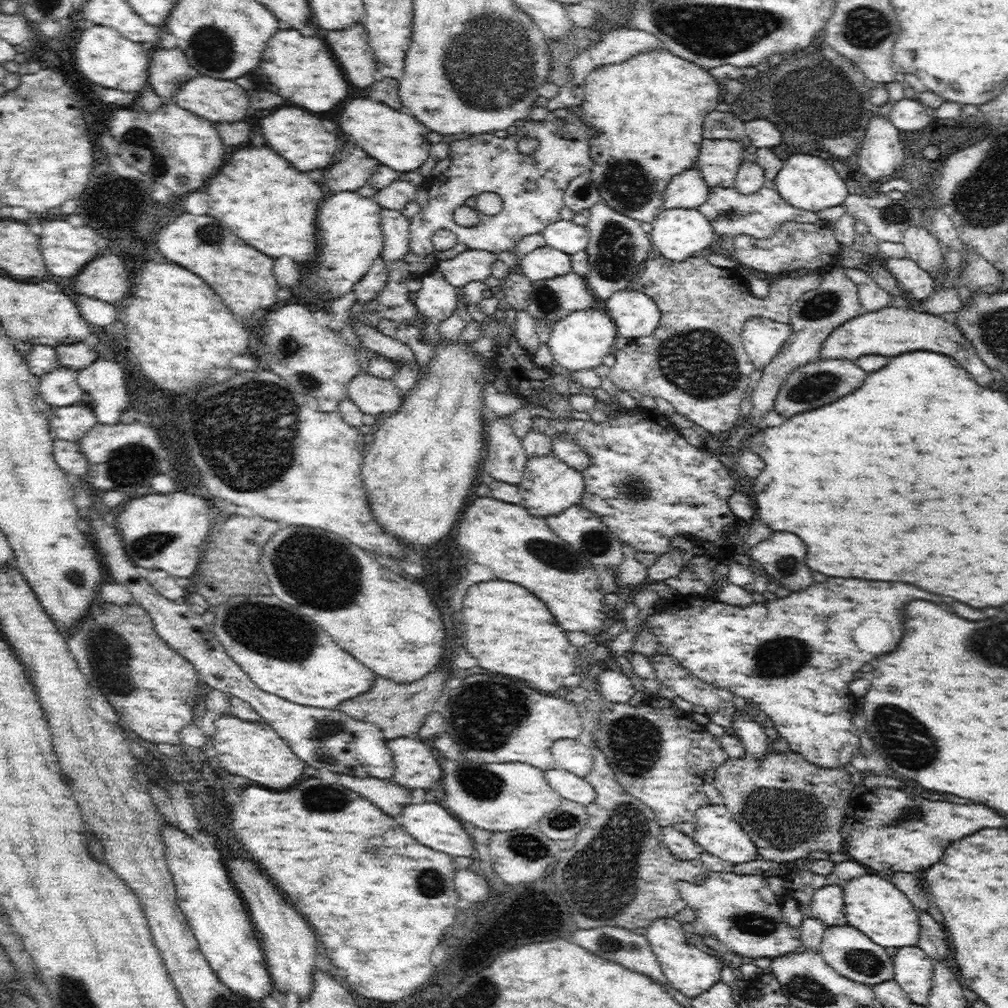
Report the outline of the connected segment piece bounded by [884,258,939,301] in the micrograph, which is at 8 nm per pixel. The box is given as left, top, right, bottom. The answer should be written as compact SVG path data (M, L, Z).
M886 258L884 266L901 285L910 299L926 300L939 282L910 258Z

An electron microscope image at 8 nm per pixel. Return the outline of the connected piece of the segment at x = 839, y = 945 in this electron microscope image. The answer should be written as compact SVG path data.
M848 924L828 926L824 931L820 946L819 953L826 964L849 980L873 987L894 978L893 958L888 956L883 947L872 942L869 936L853 926Z

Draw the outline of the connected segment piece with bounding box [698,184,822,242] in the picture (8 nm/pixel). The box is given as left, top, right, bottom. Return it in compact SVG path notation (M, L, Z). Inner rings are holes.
M766 184L752 194L738 192L735 185L728 188L714 186L710 188L706 202L699 206L698 210L710 221L716 242L731 241L736 235L767 239L780 225L783 226L784 222L792 221L797 224L805 221L814 224L816 221L822 221L817 216L817 212L803 211L786 203L773 185Z

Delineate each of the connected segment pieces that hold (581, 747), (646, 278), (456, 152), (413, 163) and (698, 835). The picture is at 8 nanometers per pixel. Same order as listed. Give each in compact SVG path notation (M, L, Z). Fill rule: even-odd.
M586 738L557 740L551 746L556 768L568 770L585 778L592 770L593 755Z
M662 255L657 258L646 260L644 265L642 266L641 273L631 282L631 286L634 290L638 290L647 294L660 309L660 322L658 328L650 334L650 336L644 336L640 338L634 338L630 340L630 342L623 349L614 349L614 357L616 357L616 362L612 368L610 368L610 372L608 374L608 379L610 382L614 383L618 390L624 390L627 392L640 392L640 394L650 395L653 398L656 396L660 396L669 401L674 408L676 408L676 412L678 414L682 414L682 416L686 416L689 420L693 420L696 424L699 424L706 433L709 432L728 432L732 428L734 428L734 424L736 424L736 420L739 417L740 404L742 404L742 397L746 392L746 388L748 388L748 383L750 382L750 374L754 370L754 365L752 361L748 358L746 349L742 346L741 334L744 328L744 322L748 320L748 318L757 315L764 316L766 318L770 318L775 320L776 322L786 324L790 320L790 308L792 308L792 304L796 302L805 292L809 290L818 288L821 286L822 281L825 279L825 275L818 275L816 273L806 274L804 276L796 276L795 278L790 278L788 276L777 278L774 280L771 285L768 286L768 294L764 298L754 297L750 289L748 287L748 281L741 277L740 272L736 271L736 268L720 268L718 266L712 265L706 257L700 256L691 256L682 262L674 262ZM704 374L704 382L708 384L708 388L712 388L714 392L712 394L696 394L696 384L702 384L700 382L700 378L698 376L702 376Z
M550 112L550 117L540 120L539 122L531 122L530 119L524 124L524 127L517 134L512 136L494 136L491 133L483 133L480 135L472 135L466 140L454 140L449 143L450 148L450 165L444 174L427 185L428 200L425 207L420 207L419 213L416 213L410 219L410 250L402 260L390 261L387 263L388 282L384 290L370 302L356 301L353 308L350 310L351 318L357 318L358 316L364 319L377 320L386 319L394 320L398 322L406 322L406 320L414 320L416 317L423 319L416 310L414 305L414 298L412 292L408 291L406 283L413 278L422 278L424 275L432 274L436 271L437 263L436 259L437 250L432 244L432 234L436 230L445 228L450 232L457 234L457 242L460 244L466 244L469 249L487 250L488 252L500 253L505 250L514 249L515 246L524 238L530 234L540 234L543 232L549 224L558 222L560 218L560 210L563 207L564 190L566 190L568 184L576 176L580 176L583 173L587 173L593 167L594 161L590 154L589 136L587 135L586 128L582 124L580 117L575 114L568 116L568 112ZM554 116L564 116L564 126L556 124L556 119L551 118ZM523 137L532 137L538 141L539 148L532 154L522 154L518 151L518 140ZM526 180L533 180L534 190L527 190L524 187ZM483 192L496 192L498 196L502 197L502 210L496 216L488 216L487 214L478 213L477 224L470 227L464 227L458 225L454 221L454 210L458 206L470 206L470 208L476 208L476 197Z
M356 98L342 108L338 122L340 128L350 134L360 148L364 148L372 158L398 172L416 171L430 154L432 144L426 140L428 128L420 124L412 114L398 112L382 102L374 102L370 98Z
M723 804L698 808L694 823L692 838L702 851L734 864L759 858L749 834L732 818Z

